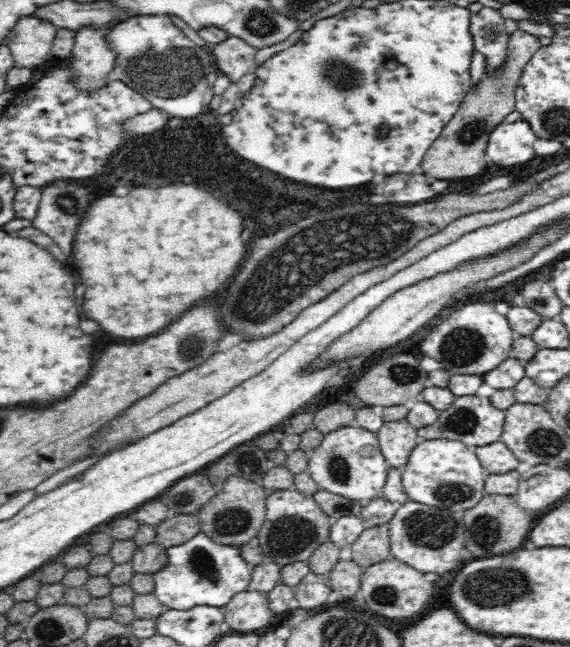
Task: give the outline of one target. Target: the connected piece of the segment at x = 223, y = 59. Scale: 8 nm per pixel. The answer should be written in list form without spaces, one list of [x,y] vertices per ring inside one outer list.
[[[228,37],[213,49],[220,74],[228,77],[230,84],[254,72],[256,52],[257,49],[238,37]]]

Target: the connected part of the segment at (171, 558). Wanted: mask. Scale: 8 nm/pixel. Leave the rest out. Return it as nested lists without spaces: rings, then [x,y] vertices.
[[[200,532],[184,544],[166,549],[165,554],[167,557],[165,566],[152,573],[155,582],[153,593],[170,609],[188,610],[198,605],[222,607],[227,605],[235,594],[248,590],[254,563],[244,560],[236,546],[214,542],[207,534]]]

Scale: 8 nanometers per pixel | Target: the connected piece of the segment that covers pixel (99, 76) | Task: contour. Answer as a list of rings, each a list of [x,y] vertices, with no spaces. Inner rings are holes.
[[[84,27],[76,33],[76,40],[68,61],[76,71],[75,84],[82,90],[100,88],[111,77],[116,62],[116,55],[108,49],[104,36],[110,27],[92,29]]]

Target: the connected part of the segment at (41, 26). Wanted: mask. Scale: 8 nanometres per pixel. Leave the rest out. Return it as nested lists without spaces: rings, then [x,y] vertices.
[[[33,14],[22,17],[8,33],[5,42],[16,65],[31,70],[43,65],[50,56],[57,30],[52,22]]]

